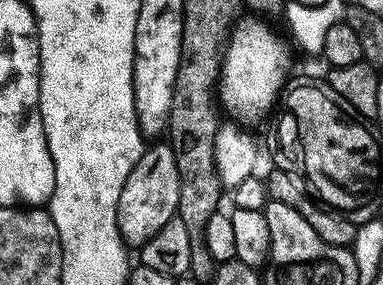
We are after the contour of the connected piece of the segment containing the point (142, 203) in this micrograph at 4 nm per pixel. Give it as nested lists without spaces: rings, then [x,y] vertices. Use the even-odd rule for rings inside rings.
[[[154,143],[143,148],[132,175],[124,179],[124,191],[120,191],[118,226],[122,240],[130,247],[141,247],[168,223],[178,211],[180,203],[180,171],[176,167],[174,148],[168,143]],[[162,144],[162,145],[158,145]]]

